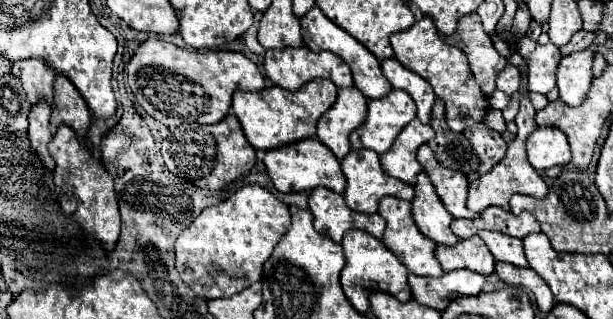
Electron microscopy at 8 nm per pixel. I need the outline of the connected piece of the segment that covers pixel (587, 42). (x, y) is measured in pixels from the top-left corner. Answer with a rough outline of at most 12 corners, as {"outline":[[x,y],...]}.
{"outline":[[577,31],[563,55],[583,51],[595,45],[597,33]]}

